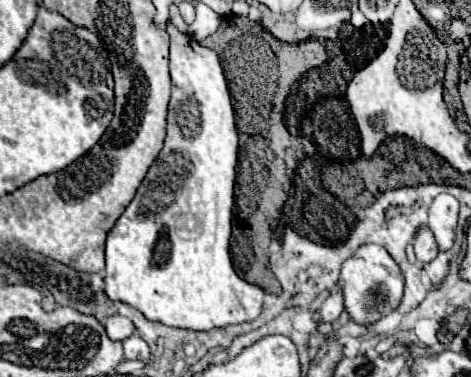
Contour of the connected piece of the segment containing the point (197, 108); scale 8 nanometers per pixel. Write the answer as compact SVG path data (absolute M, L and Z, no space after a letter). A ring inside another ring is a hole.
M170 19L166 29L170 35L172 75L168 133L160 155L146 173L132 203L108 233L104 291L112 301L124 301L144 313L148 321L158 321L180 329L210 331L216 327L256 319L262 311L264 291L258 285L238 277L230 261L228 239L232 233L238 131L222 65L214 49L202 47L188 33L178 31Z

